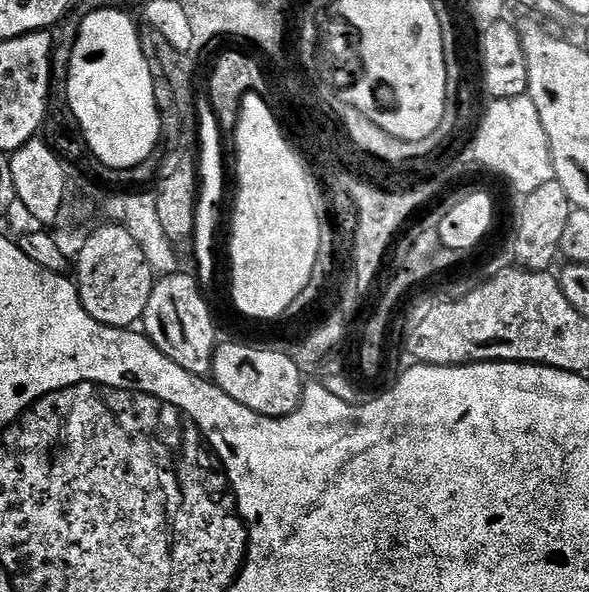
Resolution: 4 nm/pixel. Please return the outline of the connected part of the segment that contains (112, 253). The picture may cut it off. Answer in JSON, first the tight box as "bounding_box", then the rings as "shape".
{"bounding_box":[75,225,155,328],"shape":[[[123,225],[96,228],[87,245],[83,246],[75,260],[75,282],[83,309],[108,327],[132,328],[145,317],[147,300],[155,282],[151,265],[131,233]]]}

